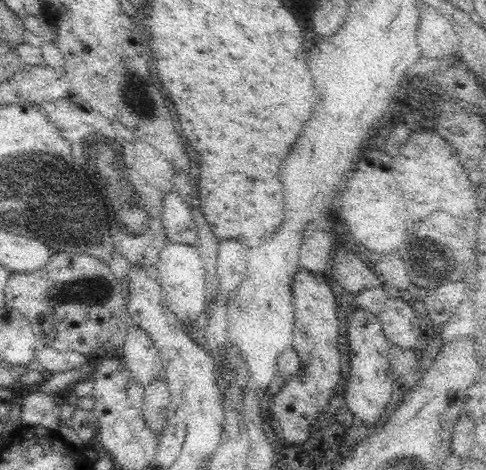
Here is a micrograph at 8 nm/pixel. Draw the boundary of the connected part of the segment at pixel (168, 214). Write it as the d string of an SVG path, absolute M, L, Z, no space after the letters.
M180 184L175 190L163 194L162 210L159 212L159 217L169 241L197 248L200 245L197 227L191 208L185 204L185 200L191 200L191 198L183 196L185 190L181 186L183 185Z

